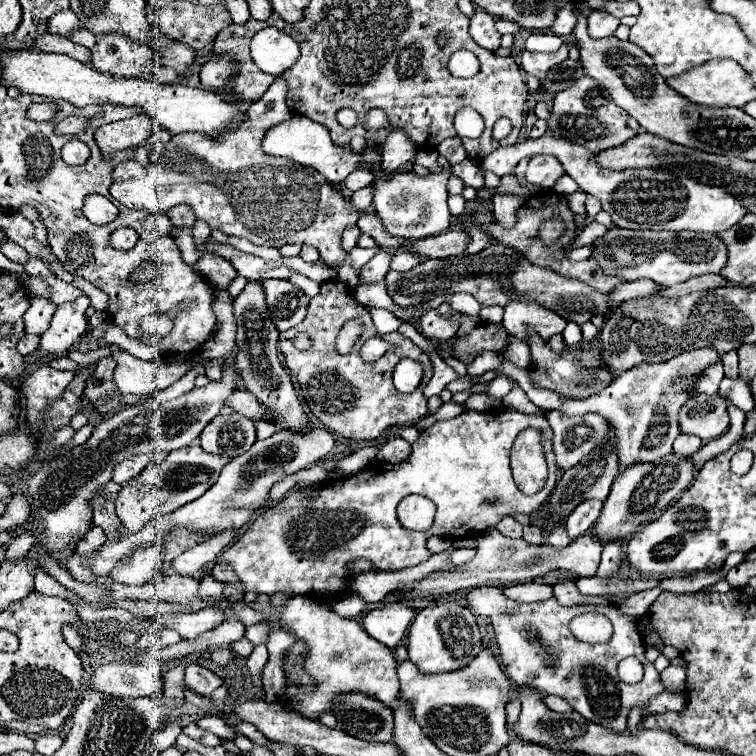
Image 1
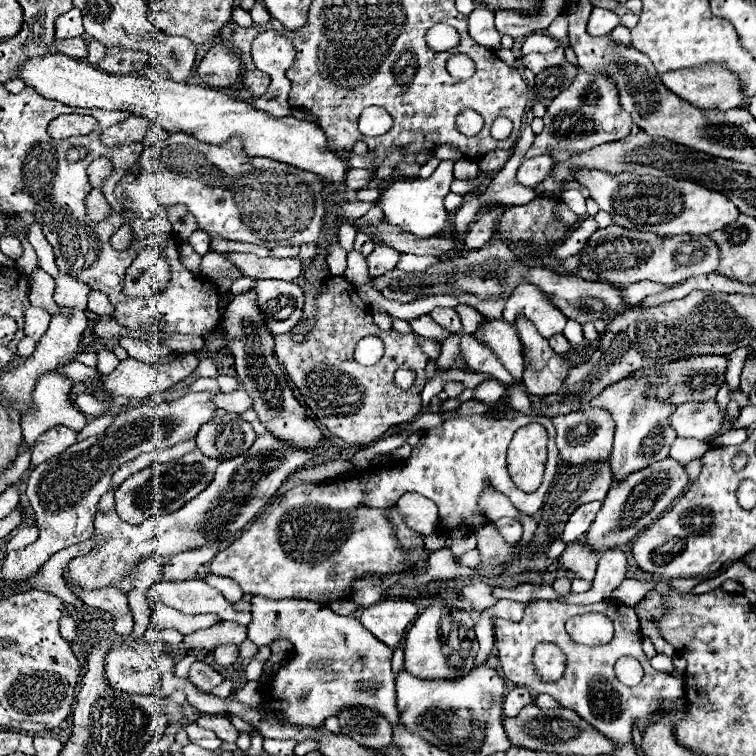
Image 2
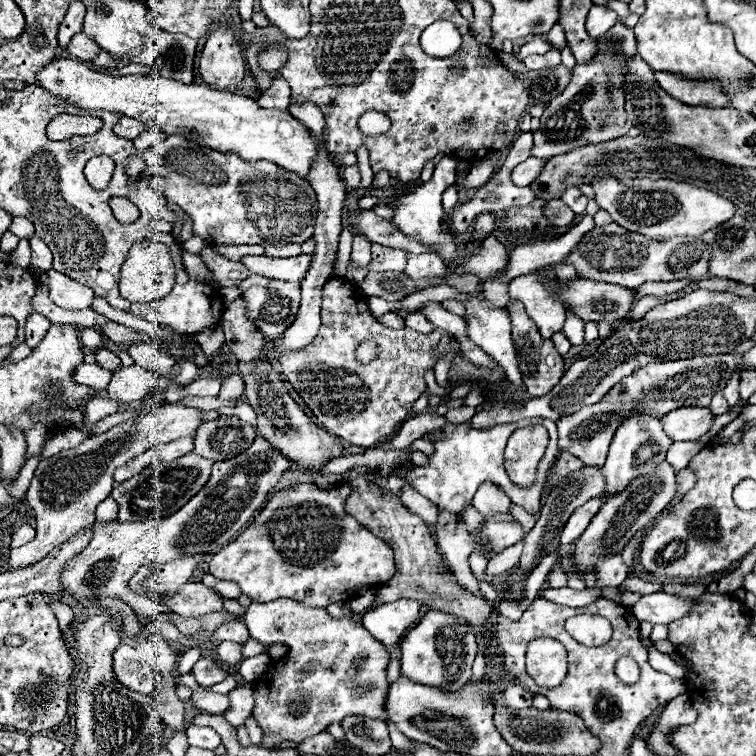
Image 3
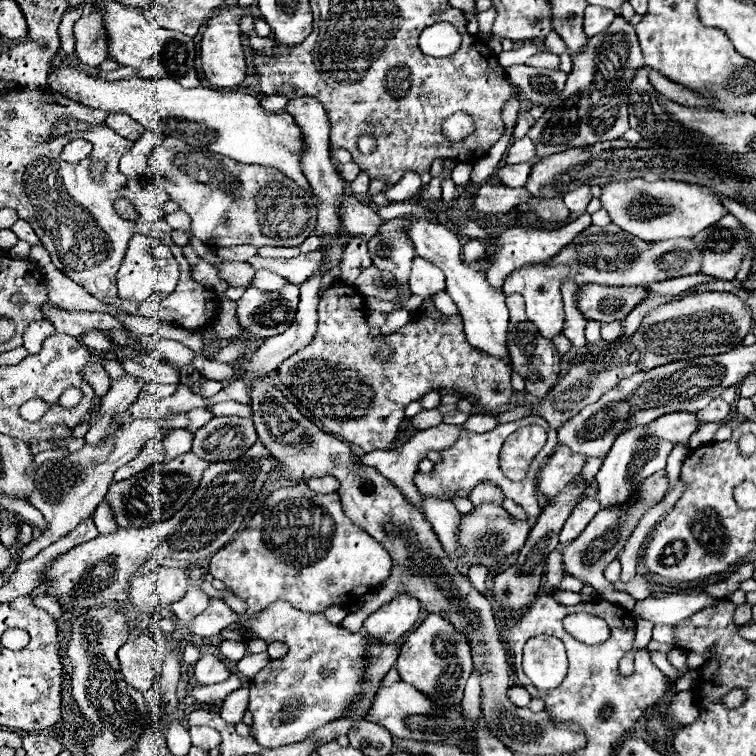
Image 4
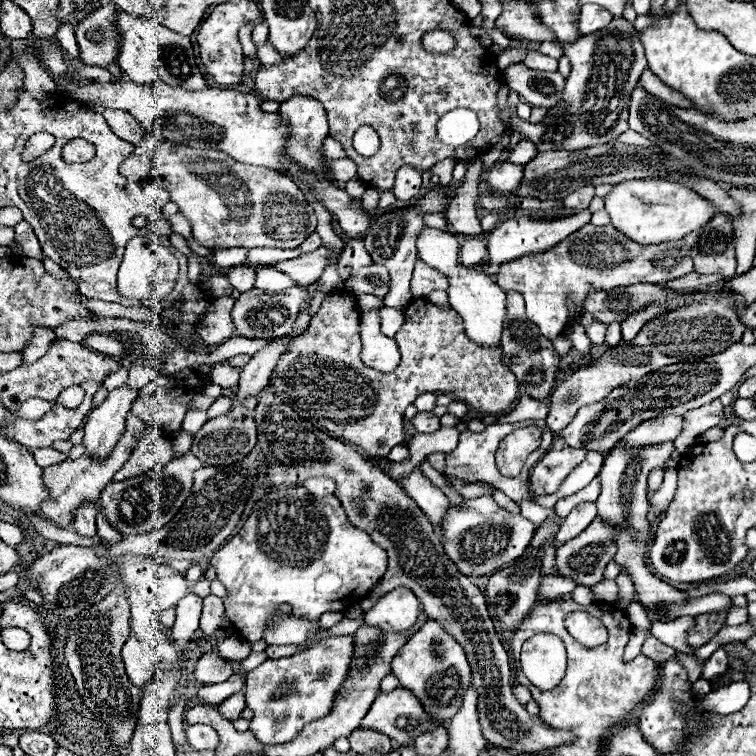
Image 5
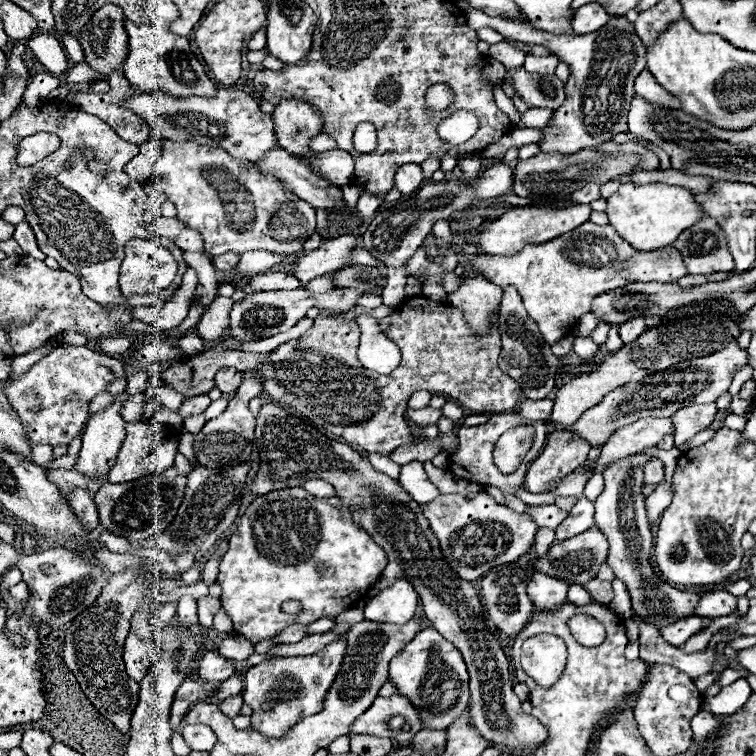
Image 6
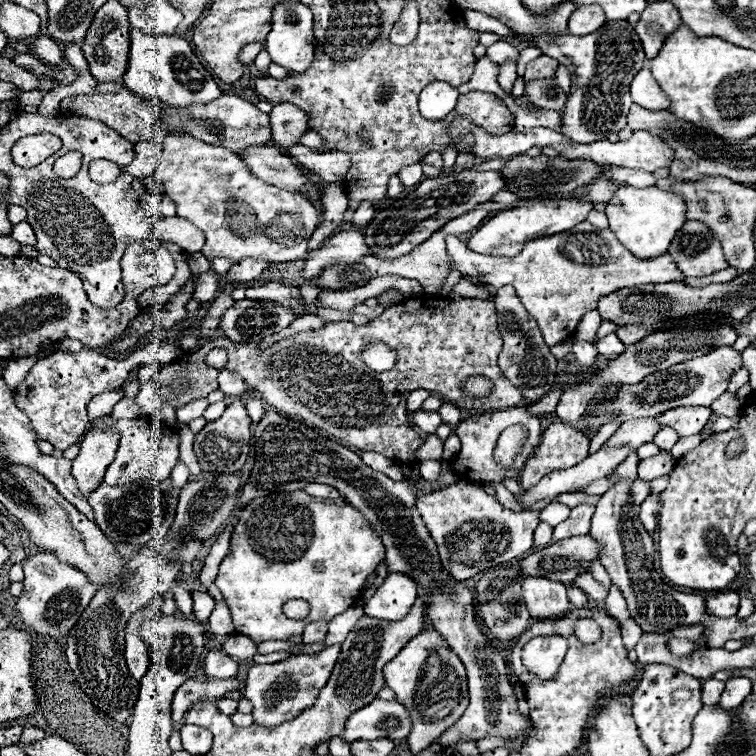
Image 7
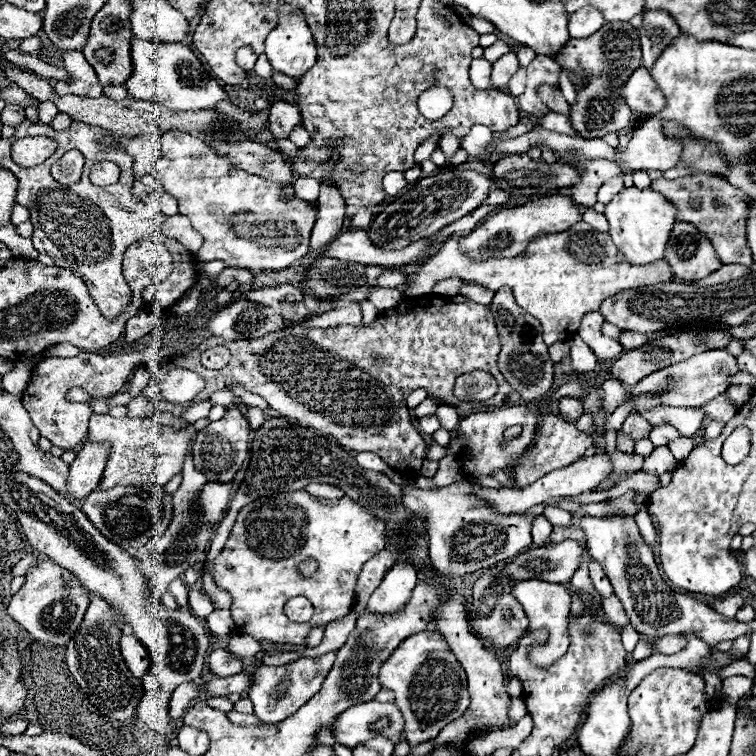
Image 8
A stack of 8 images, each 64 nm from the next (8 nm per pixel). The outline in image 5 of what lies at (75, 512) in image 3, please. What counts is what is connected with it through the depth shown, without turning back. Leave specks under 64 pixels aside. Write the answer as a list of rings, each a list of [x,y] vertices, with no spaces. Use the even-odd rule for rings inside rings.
[[[132,414],[126,416],[126,430],[124,434],[120,436],[120,440],[116,442],[114,450],[106,456],[106,458],[98,458],[98,460],[92,460],[88,454],[82,454],[80,458],[76,458],[74,462],[72,460],[64,460],[62,464],[54,464],[54,466],[48,466],[44,468],[42,472],[42,482],[44,486],[48,488],[50,492],[50,498],[42,502],[42,514],[52,520],[58,528],[68,528],[74,524],[74,516],[76,516],[76,510],[82,506],[82,504],[88,504],[88,502],[98,502],[100,500],[100,494],[102,490],[106,488],[108,482],[112,482],[112,476],[116,470],[120,470],[126,460],[130,458],[132,450],[134,450],[134,444],[138,442],[136,440],[136,434],[150,428],[146,422],[142,422],[140,418],[134,418]]]

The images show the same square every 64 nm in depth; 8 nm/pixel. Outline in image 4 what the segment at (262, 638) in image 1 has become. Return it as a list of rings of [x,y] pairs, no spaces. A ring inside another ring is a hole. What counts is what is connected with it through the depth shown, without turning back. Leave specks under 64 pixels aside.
[[[276,600],[266,606],[258,616],[246,620],[248,630],[264,642],[284,642],[288,645],[288,654],[280,660],[270,660],[266,668],[262,668],[250,680],[250,712],[254,716],[252,732],[256,734],[256,742],[264,748],[288,746],[294,742],[302,742],[314,730],[324,724],[348,716],[348,708],[352,700],[356,700],[360,686],[364,682],[364,672],[368,666],[368,640],[362,632],[350,632],[342,628],[342,624],[332,624],[326,620],[322,612],[302,612],[294,608],[286,600]]]

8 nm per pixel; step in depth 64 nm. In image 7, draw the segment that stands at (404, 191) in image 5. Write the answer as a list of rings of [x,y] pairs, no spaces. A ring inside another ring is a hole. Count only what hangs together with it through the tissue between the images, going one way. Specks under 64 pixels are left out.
[[[410,164],[410,166],[402,168],[398,172],[398,178],[400,178],[404,188],[412,188],[412,186],[420,184],[420,180],[422,180],[422,164]]]

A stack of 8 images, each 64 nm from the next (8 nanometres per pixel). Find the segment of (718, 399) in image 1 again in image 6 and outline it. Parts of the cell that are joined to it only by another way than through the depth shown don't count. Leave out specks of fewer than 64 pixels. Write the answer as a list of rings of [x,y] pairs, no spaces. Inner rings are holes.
[[[640,418],[628,424],[628,428],[620,428],[614,432],[608,444],[602,446],[594,472],[604,472],[612,460],[626,458],[648,446],[656,446],[668,434],[674,434],[674,422],[670,418]]]

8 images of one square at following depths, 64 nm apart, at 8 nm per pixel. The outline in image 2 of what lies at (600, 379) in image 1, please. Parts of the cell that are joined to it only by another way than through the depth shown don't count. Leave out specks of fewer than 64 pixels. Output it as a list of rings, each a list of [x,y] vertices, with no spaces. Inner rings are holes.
[[[520,318],[518,336],[524,344],[524,386],[532,394],[556,394],[564,386],[564,378],[572,370],[572,362],[556,354],[548,340],[536,332],[530,320]]]

